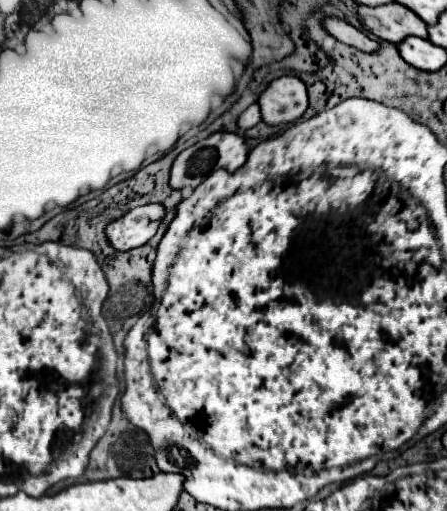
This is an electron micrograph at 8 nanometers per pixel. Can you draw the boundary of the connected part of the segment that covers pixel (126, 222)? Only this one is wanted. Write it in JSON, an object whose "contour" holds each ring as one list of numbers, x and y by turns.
{"contour":[[161,205,135,207,105,227,107,241,115,251,131,251,141,247,151,239,151,235,155,235,163,213,165,211]]}

